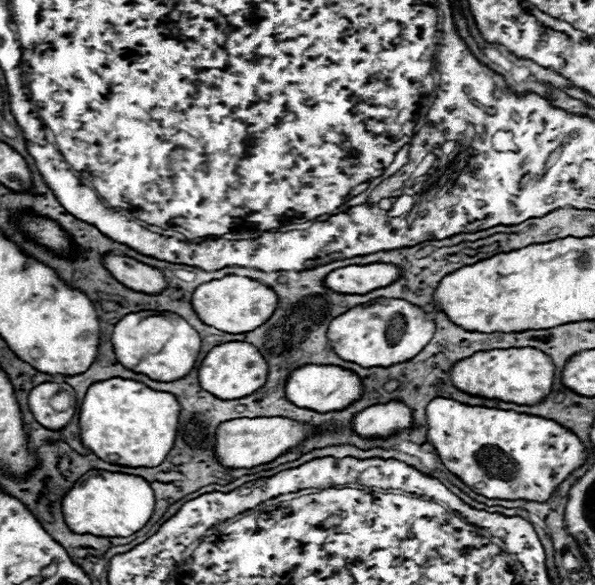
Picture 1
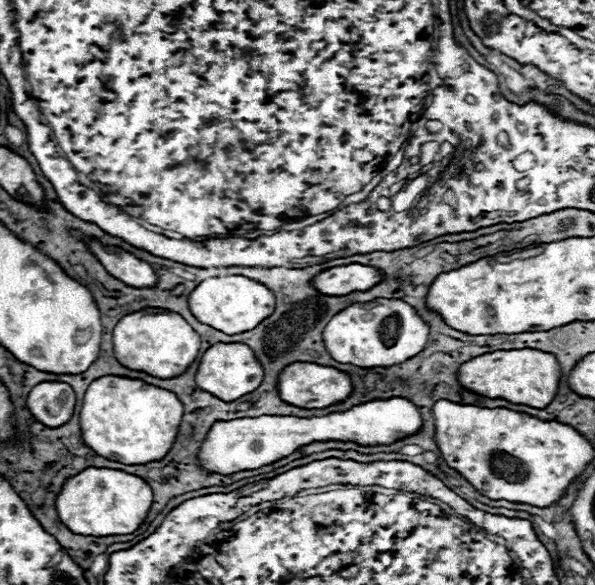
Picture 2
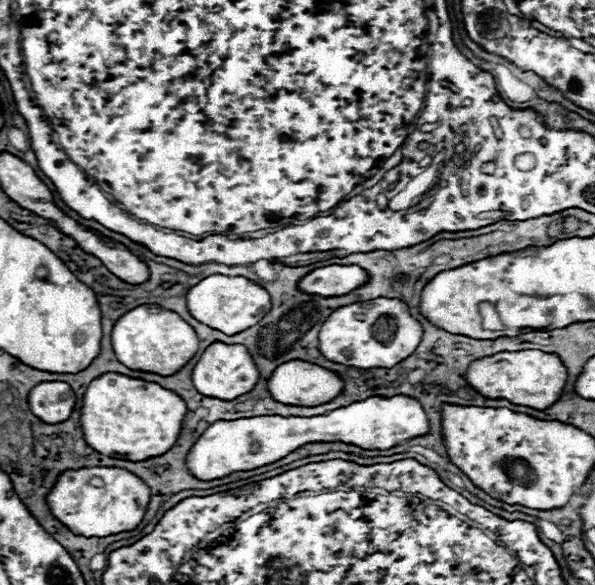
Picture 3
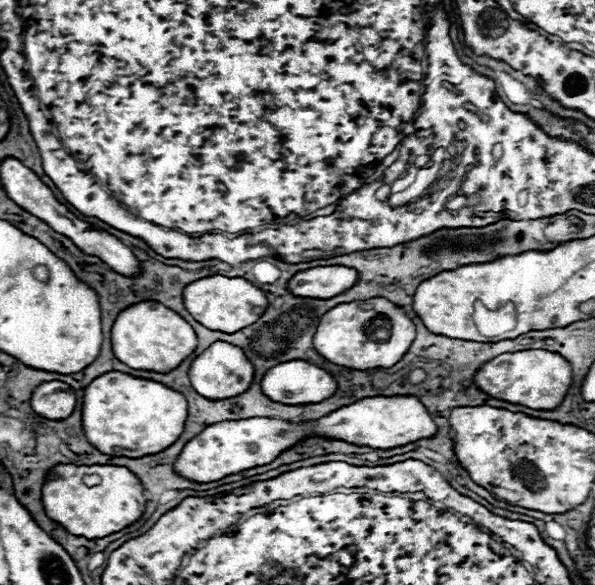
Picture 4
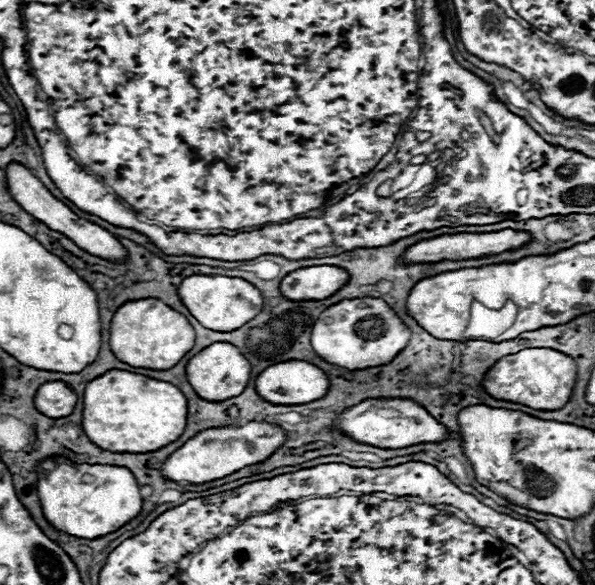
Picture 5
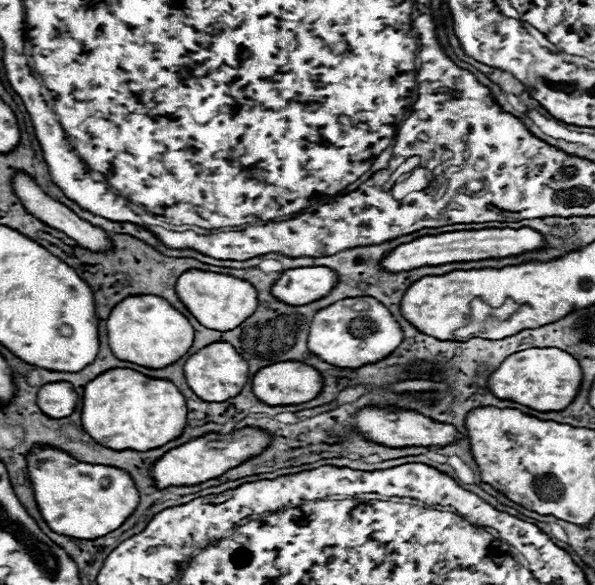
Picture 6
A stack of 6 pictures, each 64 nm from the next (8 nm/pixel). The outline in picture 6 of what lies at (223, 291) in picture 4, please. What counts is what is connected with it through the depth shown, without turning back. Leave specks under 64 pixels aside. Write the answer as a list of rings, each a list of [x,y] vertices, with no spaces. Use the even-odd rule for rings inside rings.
[[[202,270],[184,272],[178,278],[176,292],[178,292],[178,298],[182,300],[182,304],[186,304],[190,314],[202,326],[206,326],[210,330],[218,330],[218,332],[226,332],[226,330],[240,326],[258,308],[256,288],[246,280],[226,276],[226,274],[214,274],[214,272],[202,272]]]

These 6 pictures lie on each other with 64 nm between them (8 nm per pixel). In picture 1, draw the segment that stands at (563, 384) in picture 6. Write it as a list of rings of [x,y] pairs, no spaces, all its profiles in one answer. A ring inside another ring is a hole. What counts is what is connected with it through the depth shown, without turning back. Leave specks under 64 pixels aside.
[[[536,348],[484,350],[458,360],[450,368],[452,384],[466,394],[482,396],[490,400],[514,402],[514,404],[528,404],[528,406],[538,404],[548,396],[552,388],[552,378],[554,378],[552,358]]]

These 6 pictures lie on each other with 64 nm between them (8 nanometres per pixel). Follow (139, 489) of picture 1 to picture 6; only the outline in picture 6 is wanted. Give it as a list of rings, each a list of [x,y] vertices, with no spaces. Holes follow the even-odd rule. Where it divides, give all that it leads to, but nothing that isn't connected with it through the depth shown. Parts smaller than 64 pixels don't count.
[[[34,448],[28,456],[28,476],[34,484],[36,504],[48,526],[64,536],[94,540],[116,528],[138,508],[140,494],[126,470],[86,464],[56,448]]]

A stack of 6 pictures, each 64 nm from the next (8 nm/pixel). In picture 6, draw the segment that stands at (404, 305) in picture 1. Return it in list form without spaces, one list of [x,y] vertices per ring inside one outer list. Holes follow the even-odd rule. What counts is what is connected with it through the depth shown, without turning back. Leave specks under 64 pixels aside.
[[[358,296],[338,300],[316,312],[310,324],[308,348],[328,364],[340,368],[360,368],[390,356],[402,344],[402,340],[404,332],[388,308],[376,298]]]

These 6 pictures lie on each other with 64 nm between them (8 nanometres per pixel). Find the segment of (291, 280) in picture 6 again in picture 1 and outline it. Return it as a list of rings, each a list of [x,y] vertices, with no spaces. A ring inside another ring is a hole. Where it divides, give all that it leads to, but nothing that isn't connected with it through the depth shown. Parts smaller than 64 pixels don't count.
[[[364,264],[364,266],[346,266],[334,270],[326,278],[326,286],[334,292],[358,292],[366,294],[384,286],[390,286],[400,278],[400,268],[394,264]]]

